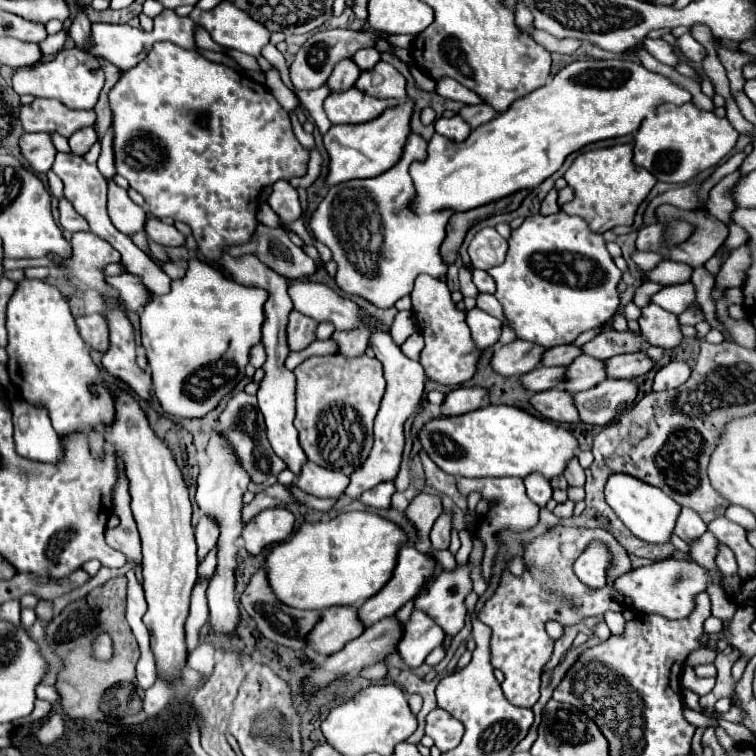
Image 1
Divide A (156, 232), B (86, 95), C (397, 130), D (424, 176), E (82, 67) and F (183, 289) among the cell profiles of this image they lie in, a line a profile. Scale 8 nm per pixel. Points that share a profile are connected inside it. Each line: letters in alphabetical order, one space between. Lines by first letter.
A
B E
C
D
F

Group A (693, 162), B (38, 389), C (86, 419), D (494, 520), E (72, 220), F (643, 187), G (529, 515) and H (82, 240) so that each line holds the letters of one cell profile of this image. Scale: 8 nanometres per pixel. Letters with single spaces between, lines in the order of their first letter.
A
B C
D G
E
F
H

